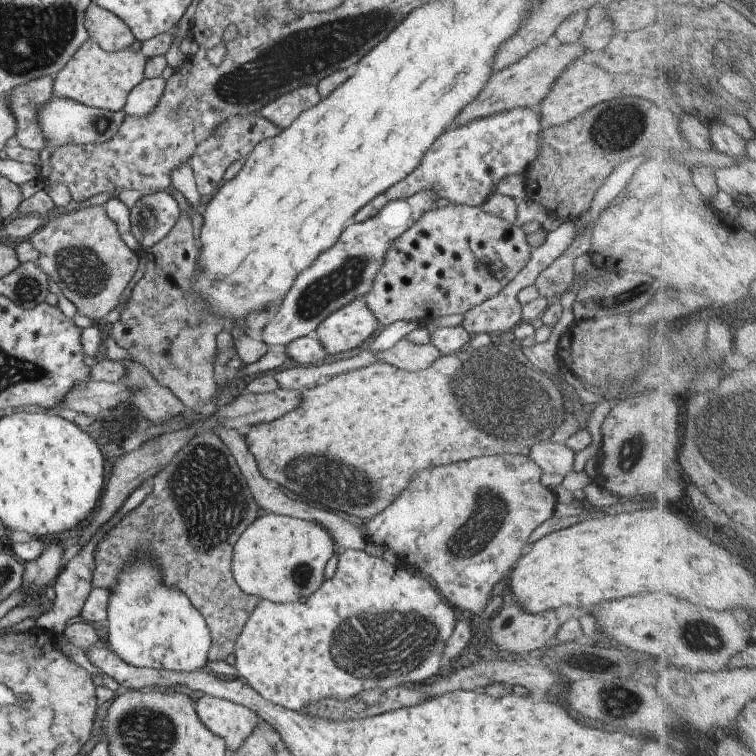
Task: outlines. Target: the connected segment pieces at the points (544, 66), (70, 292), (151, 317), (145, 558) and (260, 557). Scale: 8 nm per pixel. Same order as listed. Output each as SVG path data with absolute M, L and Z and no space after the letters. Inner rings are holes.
M579 41L573 46L571 44L553 44L553 46L540 44L536 50L529 52L525 58L510 64L509 68L505 67L501 69L501 72L493 72L493 76L485 82L485 88L463 108L465 112L458 112L457 120L452 120L449 128L460 127L468 122L511 109L537 108L556 76L564 71L570 61L577 57L584 58L584 55L584 49Z
M96 205L76 212L69 212L53 220L44 220L44 224L30 234L28 243L38 252L37 266L57 284L61 294L73 304L76 313L87 316L93 324L113 310L119 302L119 296L137 270L137 255L125 246L121 240L109 240L115 236L115 226L107 219L102 205ZM97 232L103 232L107 240L93 240Z
M179 216L161 240L143 250L143 275L129 290L119 317L109 330L115 344L167 387L185 408L197 409L195 419L215 410L215 403L211 402L217 386L212 365L215 336L227 327L225 320L211 315L202 297L190 290L190 282L198 273L198 246L189 218Z
M145 551L130 553L116 576L116 583L107 590L107 644L123 662L136 667L162 668L165 671L196 671L205 667L210 647L210 632L204 617L178 588L167 588L160 577L162 572Z
M268 513L257 517L235 541L230 571L235 584L248 595L274 603L308 597L322 583L327 559L338 553L333 539L319 523L299 516Z

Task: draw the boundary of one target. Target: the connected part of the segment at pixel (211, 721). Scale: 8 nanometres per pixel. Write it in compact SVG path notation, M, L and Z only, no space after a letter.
M205 694L195 700L194 709L200 723L219 737L231 753L243 745L253 729L262 722L244 706Z

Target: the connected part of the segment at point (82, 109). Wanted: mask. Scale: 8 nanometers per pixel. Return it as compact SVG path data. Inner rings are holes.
M52 95L51 98L48 98L47 102L44 102L36 110L36 123L46 143L38 152L35 163L35 169L38 171L41 180L49 173L49 157L56 148L70 144L84 145L105 142L117 132L124 115L122 110L106 111L88 107L57 95Z

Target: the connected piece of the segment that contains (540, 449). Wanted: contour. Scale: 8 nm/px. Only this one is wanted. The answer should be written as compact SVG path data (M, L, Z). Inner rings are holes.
M551 440L537 441L530 445L528 454L535 464L547 474L558 474L562 478L572 470L574 452L564 445Z

